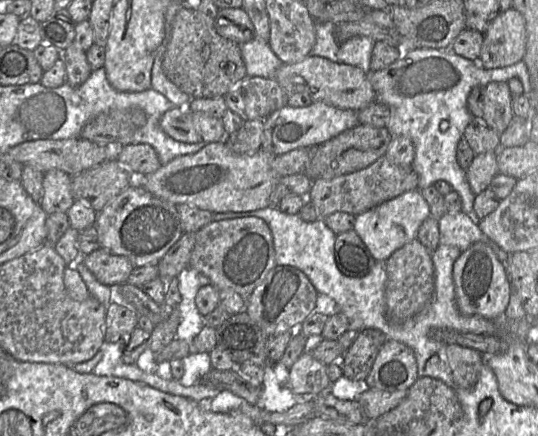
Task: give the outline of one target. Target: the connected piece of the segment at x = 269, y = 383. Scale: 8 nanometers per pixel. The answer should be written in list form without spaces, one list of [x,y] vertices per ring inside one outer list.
[[[280,363],[262,367],[264,379],[255,405],[268,412],[284,412],[300,402],[308,402],[317,394],[294,394],[288,387],[289,369]]]

